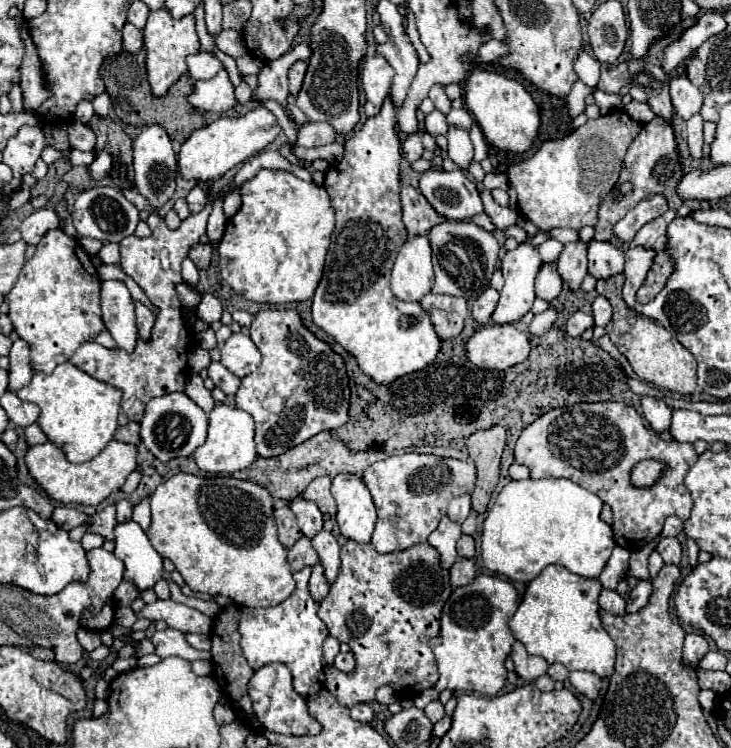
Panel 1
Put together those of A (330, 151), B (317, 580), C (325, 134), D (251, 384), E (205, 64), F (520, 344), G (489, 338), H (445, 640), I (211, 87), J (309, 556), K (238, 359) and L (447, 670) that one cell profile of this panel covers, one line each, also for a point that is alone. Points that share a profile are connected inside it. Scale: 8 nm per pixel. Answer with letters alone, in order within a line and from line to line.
A
B
C
D
E
F G
H L
I
J
K

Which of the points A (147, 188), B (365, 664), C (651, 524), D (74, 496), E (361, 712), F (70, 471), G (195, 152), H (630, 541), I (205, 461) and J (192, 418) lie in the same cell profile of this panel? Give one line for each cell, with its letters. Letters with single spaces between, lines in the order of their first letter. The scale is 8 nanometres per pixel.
A
B
C H
D F
E
G
I
J

